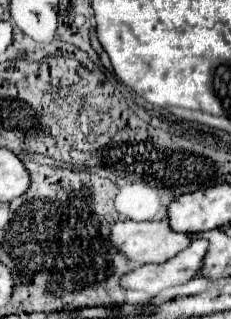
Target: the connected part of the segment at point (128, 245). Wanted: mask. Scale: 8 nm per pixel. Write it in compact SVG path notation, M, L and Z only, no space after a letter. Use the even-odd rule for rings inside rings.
M166 220L160 222L116 222L110 230L110 242L122 250L134 264L160 264L190 244L186 234L170 230Z

